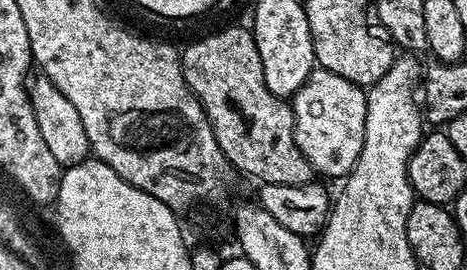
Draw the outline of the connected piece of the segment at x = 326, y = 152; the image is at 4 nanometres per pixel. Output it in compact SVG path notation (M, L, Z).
M323 67L312 70L292 99L295 146L319 175L346 177L364 147L366 91Z

